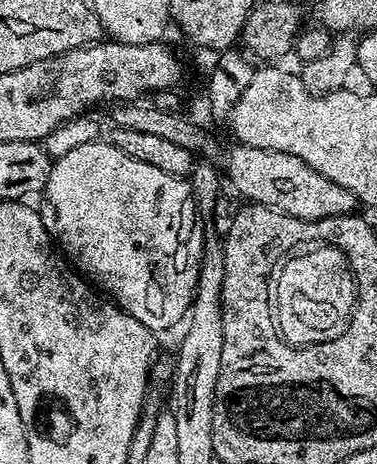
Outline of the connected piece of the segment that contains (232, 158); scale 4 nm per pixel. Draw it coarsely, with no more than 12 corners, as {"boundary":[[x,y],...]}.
{"boundary":[[232,144],[222,170],[249,203],[301,220],[350,214],[351,190],[298,156]]}

